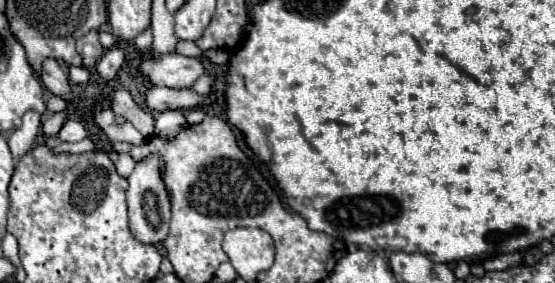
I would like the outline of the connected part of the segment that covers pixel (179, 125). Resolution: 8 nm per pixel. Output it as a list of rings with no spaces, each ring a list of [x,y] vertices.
[[[167,110],[155,116],[155,128],[153,128],[151,138],[163,138],[171,142],[183,128],[187,128],[185,114],[181,110]]]

